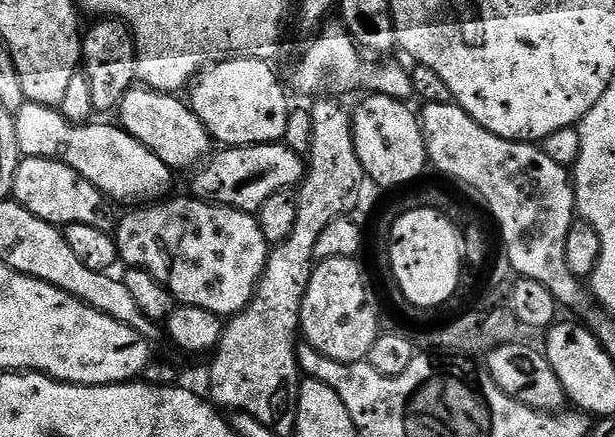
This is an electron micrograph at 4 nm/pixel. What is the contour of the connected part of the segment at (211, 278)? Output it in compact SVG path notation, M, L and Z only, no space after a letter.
M194 196L186 197L172 197L146 208L128 209L131 211L120 220L119 227L117 222L113 230L114 240L119 246L119 257L124 267L149 272L162 286L167 286L179 306L205 308L205 312L213 312L226 320L240 314L253 300L257 284L267 267L269 244L254 213L216 206L214 202L203 202Z

